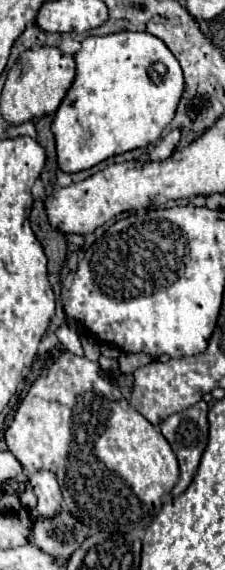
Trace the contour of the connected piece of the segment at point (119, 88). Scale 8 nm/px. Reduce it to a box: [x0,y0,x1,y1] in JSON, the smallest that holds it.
[52,32,184,172]

